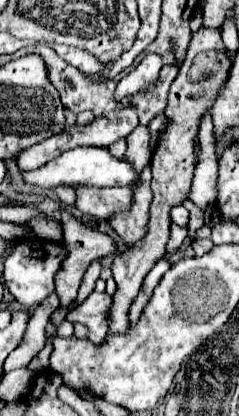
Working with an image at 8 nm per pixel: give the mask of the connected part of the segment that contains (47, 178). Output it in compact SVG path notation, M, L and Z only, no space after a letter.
M79 146L75 150L63 152L59 158L47 162L45 166L25 172L23 178L27 182L39 184L45 190L53 190L59 184L67 184L71 188L77 186L95 186L95 188L107 188L107 186L131 186L137 180L137 170L131 166L129 160L125 158L115 158L109 150L97 148L97 146Z

